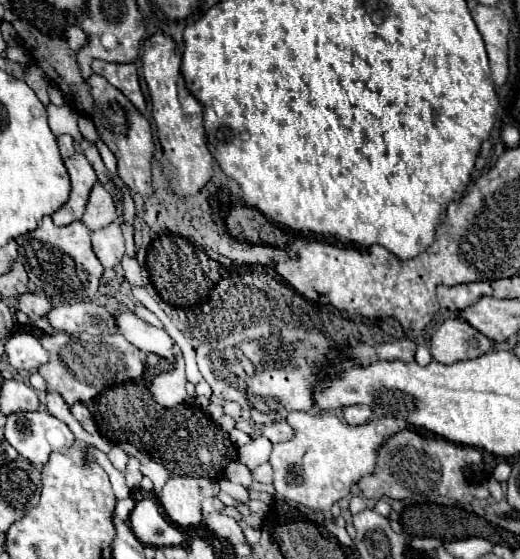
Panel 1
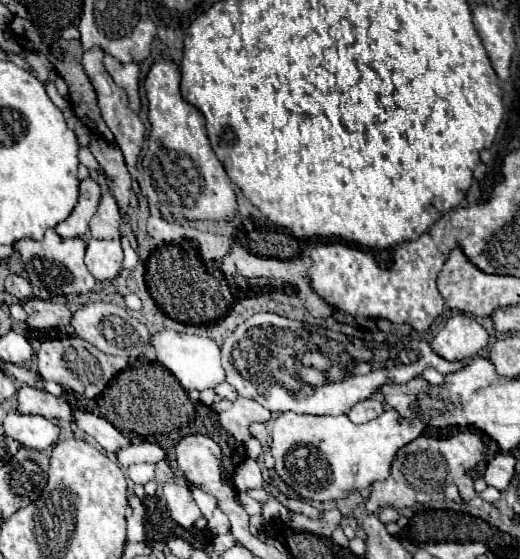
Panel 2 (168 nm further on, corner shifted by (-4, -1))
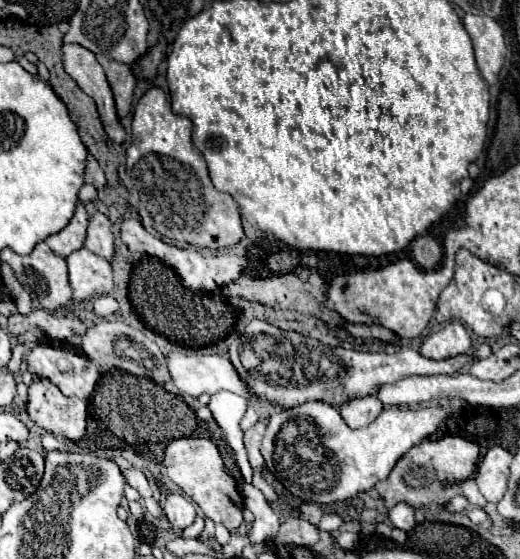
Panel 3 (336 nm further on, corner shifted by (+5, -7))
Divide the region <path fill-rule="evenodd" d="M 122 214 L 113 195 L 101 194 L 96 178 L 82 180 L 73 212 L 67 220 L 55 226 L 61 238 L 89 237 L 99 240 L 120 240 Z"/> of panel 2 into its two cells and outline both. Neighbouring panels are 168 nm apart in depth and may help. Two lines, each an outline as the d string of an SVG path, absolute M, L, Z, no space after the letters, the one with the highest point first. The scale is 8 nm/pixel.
M96 178L82 180L79 187L79 196L73 212L67 220L55 226L55 232L61 238L88 239L90 233L90 222L98 210L102 197Z
M103 195L90 222L89 237L99 240L120 240L120 219L122 214L113 195Z

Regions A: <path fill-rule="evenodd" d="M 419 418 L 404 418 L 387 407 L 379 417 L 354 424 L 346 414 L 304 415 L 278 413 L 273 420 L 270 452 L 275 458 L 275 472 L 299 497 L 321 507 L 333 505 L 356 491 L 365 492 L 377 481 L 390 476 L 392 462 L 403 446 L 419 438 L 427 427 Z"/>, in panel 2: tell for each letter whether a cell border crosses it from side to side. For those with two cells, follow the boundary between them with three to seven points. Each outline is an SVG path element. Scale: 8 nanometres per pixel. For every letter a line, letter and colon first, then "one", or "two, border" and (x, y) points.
A: one

